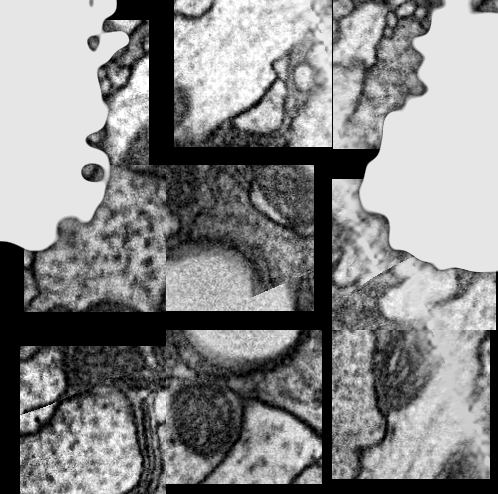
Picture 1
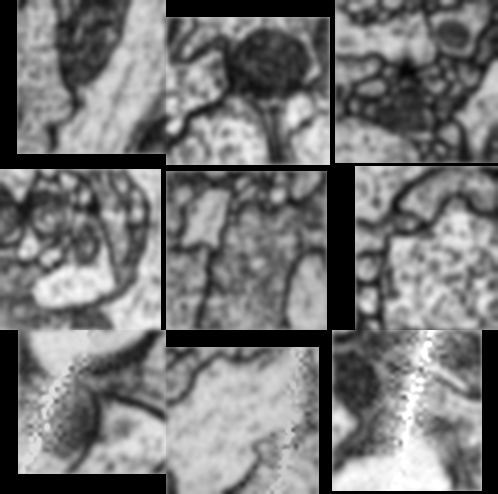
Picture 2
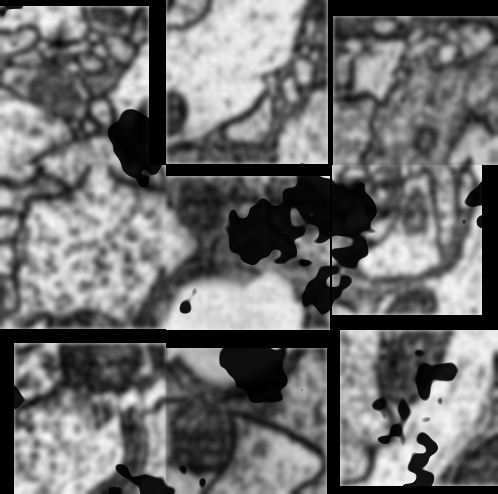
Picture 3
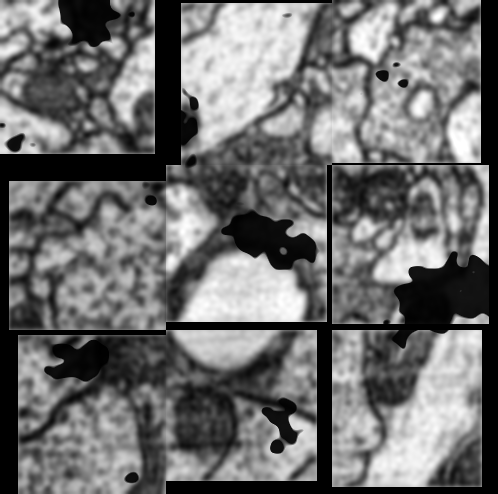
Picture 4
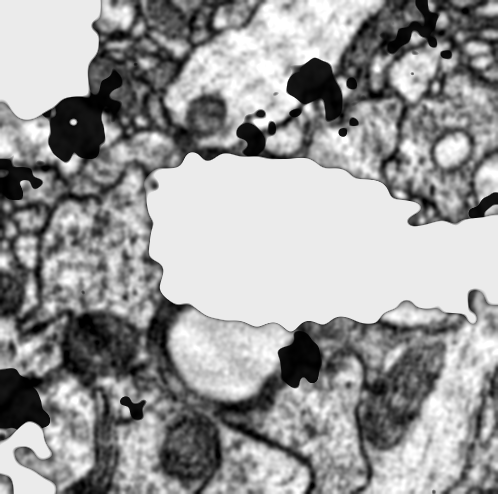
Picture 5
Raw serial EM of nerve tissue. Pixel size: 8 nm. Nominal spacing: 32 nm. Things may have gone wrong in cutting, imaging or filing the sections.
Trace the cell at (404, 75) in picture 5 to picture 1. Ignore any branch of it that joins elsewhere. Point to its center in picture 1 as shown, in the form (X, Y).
(361, 29)

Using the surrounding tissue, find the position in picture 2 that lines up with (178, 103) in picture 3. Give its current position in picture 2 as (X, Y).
(170, 476)

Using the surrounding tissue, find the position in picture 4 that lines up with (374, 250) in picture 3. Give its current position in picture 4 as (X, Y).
(384, 262)

